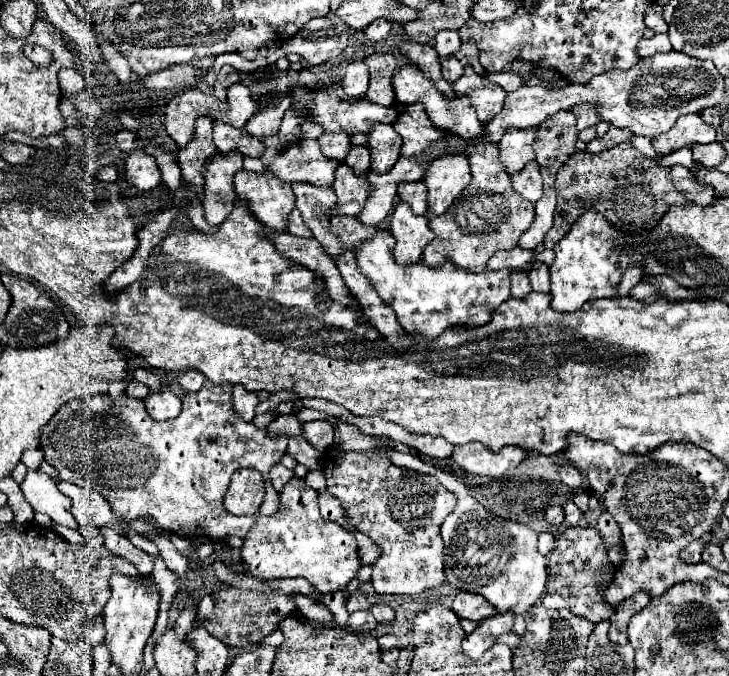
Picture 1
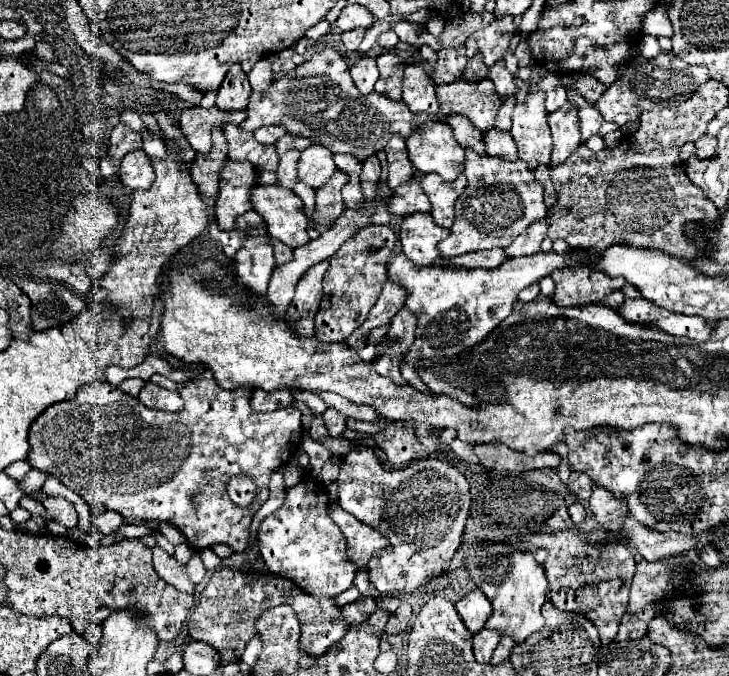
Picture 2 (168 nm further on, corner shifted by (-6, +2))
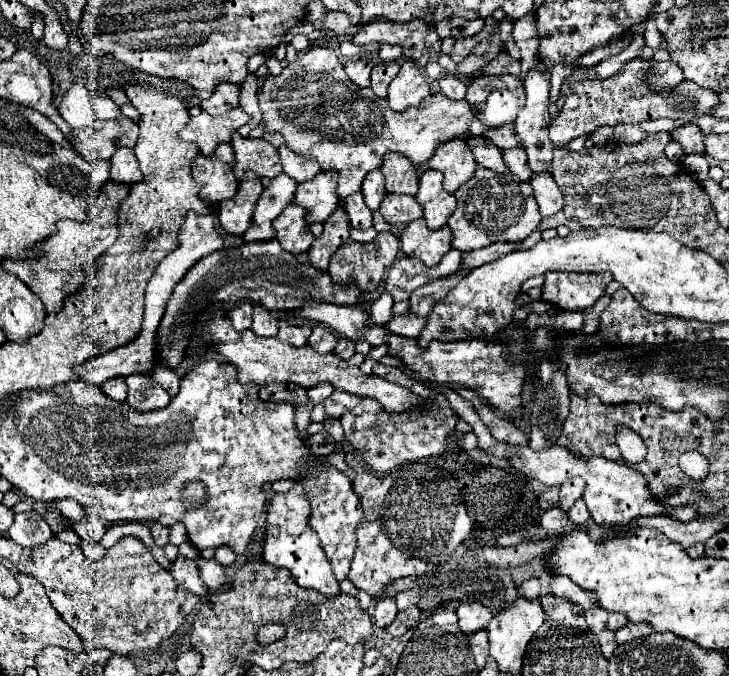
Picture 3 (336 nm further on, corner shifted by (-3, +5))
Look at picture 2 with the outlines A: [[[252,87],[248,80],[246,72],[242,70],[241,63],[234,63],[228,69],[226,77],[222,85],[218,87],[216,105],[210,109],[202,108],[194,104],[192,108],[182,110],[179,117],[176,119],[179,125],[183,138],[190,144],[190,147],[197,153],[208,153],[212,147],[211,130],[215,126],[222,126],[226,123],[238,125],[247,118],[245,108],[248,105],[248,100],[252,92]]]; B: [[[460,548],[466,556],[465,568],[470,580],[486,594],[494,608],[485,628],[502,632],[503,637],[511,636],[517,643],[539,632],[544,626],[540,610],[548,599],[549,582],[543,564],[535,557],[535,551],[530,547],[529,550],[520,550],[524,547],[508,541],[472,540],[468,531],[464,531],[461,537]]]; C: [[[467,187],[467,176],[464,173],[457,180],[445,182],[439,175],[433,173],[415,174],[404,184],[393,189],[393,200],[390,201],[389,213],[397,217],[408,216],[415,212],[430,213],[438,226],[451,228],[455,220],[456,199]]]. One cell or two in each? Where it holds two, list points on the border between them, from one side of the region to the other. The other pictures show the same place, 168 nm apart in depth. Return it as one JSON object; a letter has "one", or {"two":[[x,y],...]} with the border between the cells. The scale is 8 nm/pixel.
{"A":{"two":[[215,106],[226,110],[244,110]]},"B":"one","C":{"two":[[420,175],[419,185],[430,202],[430,212]]}}

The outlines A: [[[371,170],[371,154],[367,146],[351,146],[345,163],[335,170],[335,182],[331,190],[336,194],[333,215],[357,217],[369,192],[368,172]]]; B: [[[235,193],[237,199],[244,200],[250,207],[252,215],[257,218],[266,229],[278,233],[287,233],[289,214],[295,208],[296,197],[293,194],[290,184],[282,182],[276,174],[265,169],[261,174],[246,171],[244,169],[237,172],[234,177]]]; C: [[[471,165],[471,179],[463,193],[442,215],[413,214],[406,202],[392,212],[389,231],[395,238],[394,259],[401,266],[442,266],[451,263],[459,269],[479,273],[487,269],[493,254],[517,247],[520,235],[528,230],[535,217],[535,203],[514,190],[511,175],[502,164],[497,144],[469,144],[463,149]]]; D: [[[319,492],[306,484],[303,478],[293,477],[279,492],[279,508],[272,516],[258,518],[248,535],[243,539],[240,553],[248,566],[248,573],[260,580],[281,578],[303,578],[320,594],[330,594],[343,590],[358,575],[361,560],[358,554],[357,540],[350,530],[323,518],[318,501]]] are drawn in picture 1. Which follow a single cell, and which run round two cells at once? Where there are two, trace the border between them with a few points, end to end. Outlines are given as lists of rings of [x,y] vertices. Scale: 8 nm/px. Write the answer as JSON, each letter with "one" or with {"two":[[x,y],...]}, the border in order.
{"A":{"two":[[345,163],[357,174],[366,175]]},"B":"one","C":{"two":[[427,215],[428,224],[434,236],[423,250],[420,258],[421,263]]},"D":"one"}

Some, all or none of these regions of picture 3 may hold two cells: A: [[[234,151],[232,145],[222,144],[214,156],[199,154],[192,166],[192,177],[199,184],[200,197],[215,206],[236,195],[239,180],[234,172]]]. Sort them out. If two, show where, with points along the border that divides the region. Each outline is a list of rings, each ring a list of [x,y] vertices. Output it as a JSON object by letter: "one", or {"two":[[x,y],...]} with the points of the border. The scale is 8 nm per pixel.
{"A":"one"}

